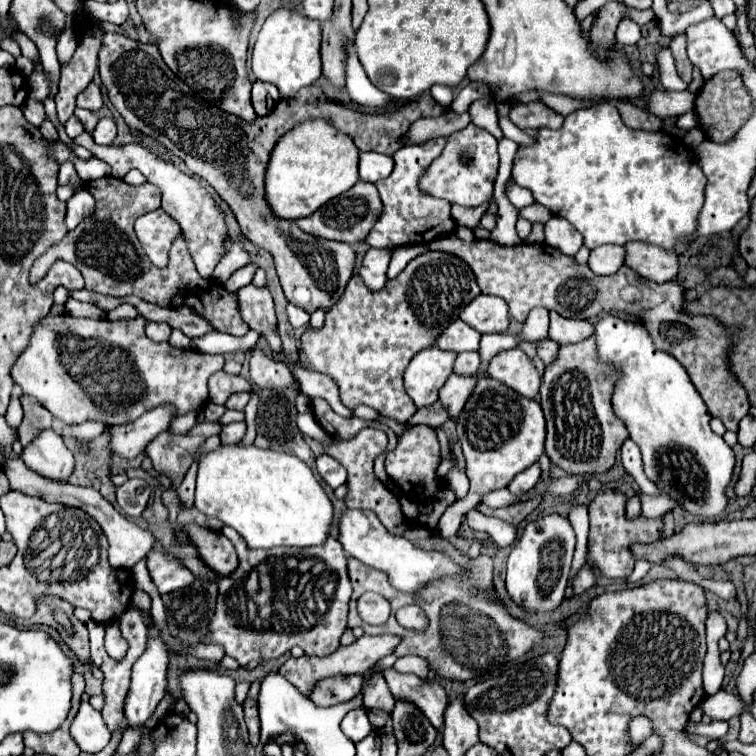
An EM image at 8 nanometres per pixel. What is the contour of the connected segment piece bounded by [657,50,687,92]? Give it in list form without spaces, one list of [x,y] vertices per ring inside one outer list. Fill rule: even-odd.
[[[663,50],[657,54],[657,68],[659,68],[659,78],[661,78],[661,84],[665,86],[665,90],[670,92],[687,90],[685,82],[677,76],[673,58],[663,58]]]

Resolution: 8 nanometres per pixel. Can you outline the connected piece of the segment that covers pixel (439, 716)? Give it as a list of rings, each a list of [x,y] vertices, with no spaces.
[[[395,668],[383,670],[383,676],[397,700],[411,700],[435,728],[443,726],[443,710],[447,706],[447,692],[437,678],[421,680],[415,674],[401,674]]]

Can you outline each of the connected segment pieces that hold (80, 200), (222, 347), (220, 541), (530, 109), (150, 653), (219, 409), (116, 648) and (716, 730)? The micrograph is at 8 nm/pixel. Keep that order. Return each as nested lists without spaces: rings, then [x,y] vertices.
[[[79,190],[71,200],[67,200],[67,218],[65,224],[69,230],[77,228],[79,222],[83,222],[87,216],[95,212],[95,200],[87,190]]]
[[[249,330],[245,336],[241,338],[233,338],[229,334],[221,334],[221,332],[207,332],[199,338],[191,340],[191,346],[195,346],[201,352],[207,354],[227,354],[227,352],[237,352],[237,350],[247,350],[251,346],[255,346],[259,340],[259,334],[255,330]]]
[[[187,524],[185,530],[187,530],[189,538],[195,542],[195,546],[199,548],[201,558],[211,568],[215,568],[215,572],[219,572],[219,576],[227,576],[227,574],[235,572],[235,568],[239,566],[239,558],[237,558],[233,544],[223,534],[211,530],[211,528],[201,528],[197,524]]]
[[[531,100],[531,102],[519,102],[519,104],[511,104],[509,110],[509,120],[521,128],[521,130],[529,130],[529,128],[559,128],[563,124],[563,116],[549,110],[541,100]]]
[[[131,602],[129,610],[139,610],[145,614],[145,624],[147,624],[147,648],[141,654],[141,658],[133,664],[133,676],[131,676],[131,686],[125,698],[125,716],[129,720],[129,726],[139,726],[143,724],[157,708],[161,698],[167,694],[167,666],[169,666],[169,646],[163,640],[161,630],[157,628],[153,616],[149,610],[143,610]]]
[[[209,403],[204,409],[205,420],[216,423],[226,411],[225,406]]]
[[[121,616],[114,622],[106,624],[104,646],[114,660],[121,660],[128,649],[128,643],[119,630]]]
[[[713,720],[711,724],[699,722],[697,726],[693,726],[693,724],[689,722],[685,730],[687,730],[689,736],[707,736],[707,738],[719,740],[719,738],[723,738],[725,732],[727,732],[727,722],[717,722],[717,720]]]

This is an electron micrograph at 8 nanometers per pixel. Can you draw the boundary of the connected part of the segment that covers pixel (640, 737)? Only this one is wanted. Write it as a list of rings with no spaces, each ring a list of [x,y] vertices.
[[[645,716],[633,718],[629,724],[629,736],[631,736],[633,744],[643,744],[645,738],[651,736],[651,720],[647,720]]]

